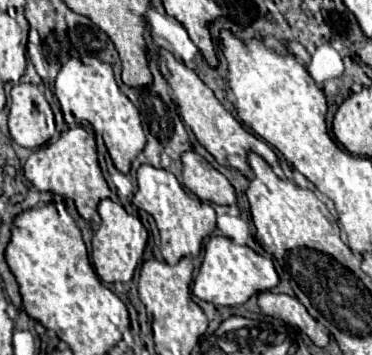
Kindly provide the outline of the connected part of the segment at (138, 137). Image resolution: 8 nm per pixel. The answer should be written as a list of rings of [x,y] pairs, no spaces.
[[[91,54],[71,58],[65,66],[61,66],[55,78],[55,96],[63,113],[71,112],[78,122],[87,120],[93,130],[103,136],[115,168],[123,174],[129,174],[133,158],[139,156],[145,148],[145,134],[137,108],[115,82],[111,64],[105,64]]]

